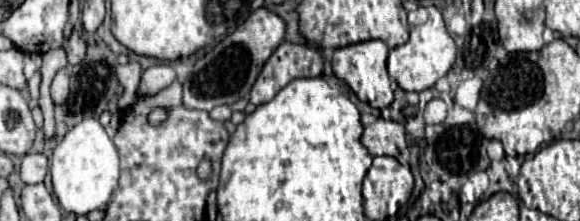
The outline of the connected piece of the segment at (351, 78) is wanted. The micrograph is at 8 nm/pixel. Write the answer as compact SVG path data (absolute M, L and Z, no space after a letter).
M370 39L370 41L362 41L362 43L334 49L332 69L338 79L342 79L350 85L350 89L358 95L360 101L368 103L370 107L384 109L394 101L394 93L392 93L388 71L386 71L386 57L388 57L388 45L384 41Z

